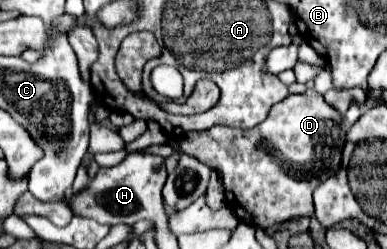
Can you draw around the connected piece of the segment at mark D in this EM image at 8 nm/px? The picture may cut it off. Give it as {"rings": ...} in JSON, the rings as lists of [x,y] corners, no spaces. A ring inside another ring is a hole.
{"rings":[[[307,89],[303,95],[287,95],[283,101],[275,103],[267,119],[253,129],[235,129],[227,125],[215,125],[207,131],[195,135],[185,135],[179,139],[179,151],[199,159],[201,163],[217,169],[225,183],[225,203],[243,221],[261,229],[269,229],[275,223],[289,221],[293,217],[313,217],[313,191],[319,183],[337,175],[341,169],[341,153],[345,145],[343,115],[325,103],[323,95],[315,89]]]}

